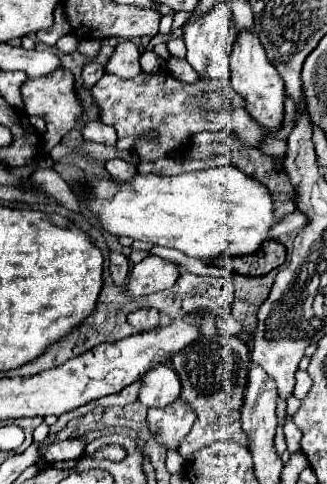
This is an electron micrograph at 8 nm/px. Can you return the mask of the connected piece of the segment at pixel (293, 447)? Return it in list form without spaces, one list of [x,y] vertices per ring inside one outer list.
[[[286,417],[286,423],[284,423],[282,429],[284,429],[288,453],[298,453],[300,451],[300,429],[288,417]]]

